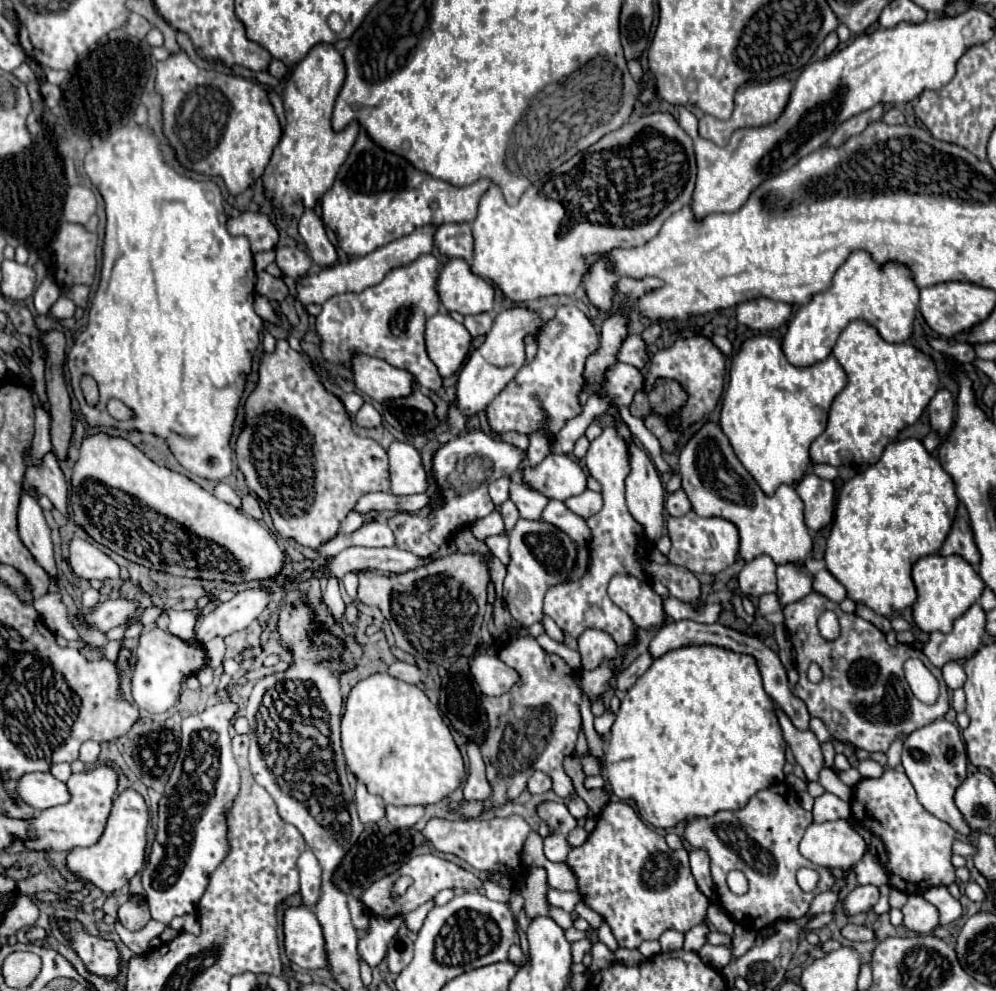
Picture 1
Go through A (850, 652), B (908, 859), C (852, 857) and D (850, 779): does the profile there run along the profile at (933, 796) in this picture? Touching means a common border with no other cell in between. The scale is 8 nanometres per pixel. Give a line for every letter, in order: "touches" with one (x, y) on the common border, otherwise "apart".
A: touches (925, 724)
B: touches (923, 805)
C: apart
D: apart

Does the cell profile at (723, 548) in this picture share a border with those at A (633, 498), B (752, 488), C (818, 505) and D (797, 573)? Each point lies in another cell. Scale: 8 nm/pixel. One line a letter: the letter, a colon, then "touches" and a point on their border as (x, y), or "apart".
A: touches (665, 524)
B: touches (727, 520)
C: apart
D: apart

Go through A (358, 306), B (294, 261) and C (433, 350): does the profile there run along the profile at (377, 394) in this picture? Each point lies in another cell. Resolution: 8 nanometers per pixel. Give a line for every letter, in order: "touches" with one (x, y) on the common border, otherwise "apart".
A: touches (383, 360)
B: apart
C: apart

